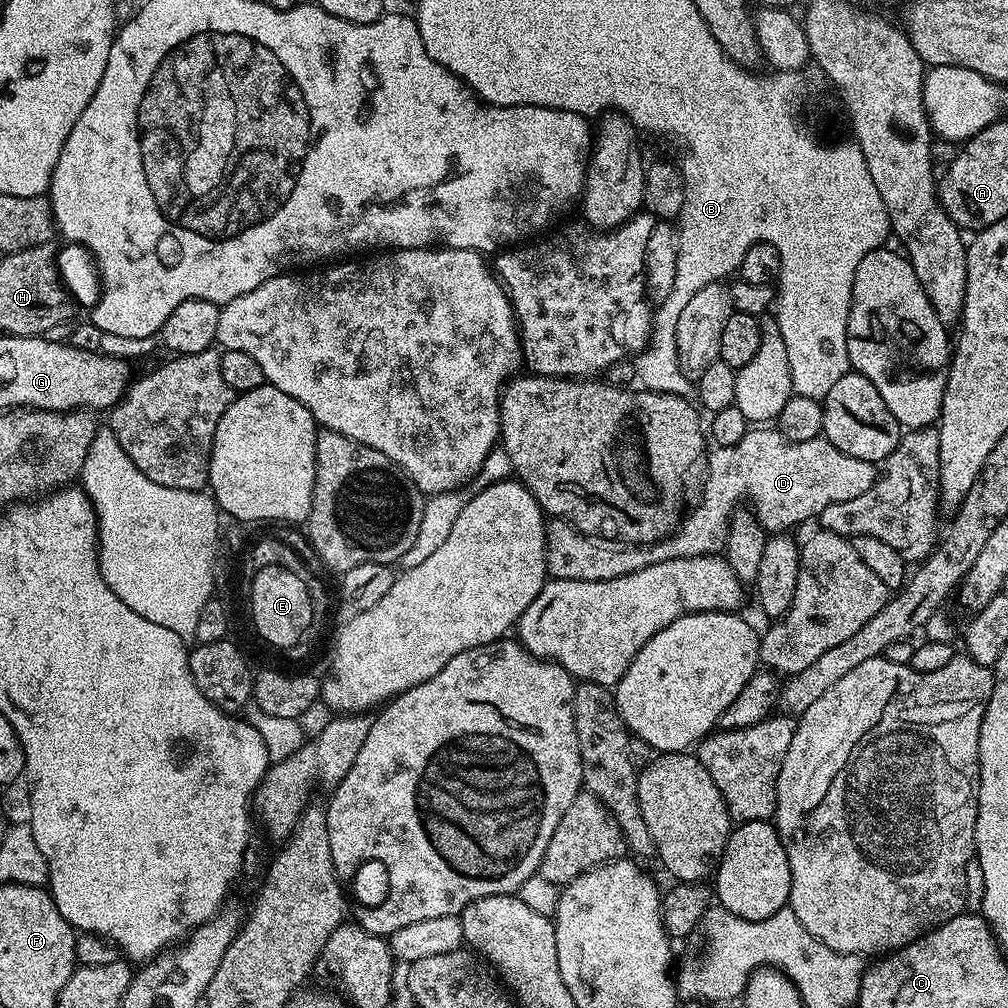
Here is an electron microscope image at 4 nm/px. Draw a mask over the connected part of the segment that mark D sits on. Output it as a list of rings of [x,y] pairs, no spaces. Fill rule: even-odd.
[[[772,426],[753,427],[738,446],[713,447],[707,453],[706,464],[707,460],[708,473],[704,476],[700,505],[692,513],[689,511],[681,519],[680,527],[663,540],[652,544],[626,544],[619,540],[585,536],[570,522],[549,519],[546,524],[549,577],[553,580],[606,582],[610,578],[622,578],[622,574],[634,574],[658,562],[719,553],[728,537],[732,513],[741,507],[744,499],[752,500],[751,511],[760,519],[765,532],[784,534],[803,520],[815,521],[820,512],[834,502],[850,502],[850,498],[866,494],[878,475],[873,461],[850,458],[850,454],[842,454],[842,450],[828,440],[817,438],[810,442],[790,442]]]

